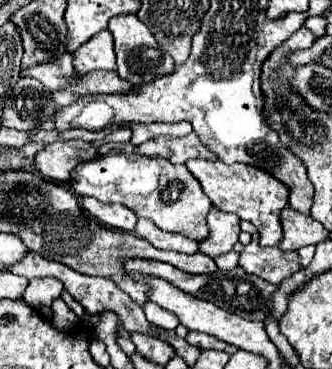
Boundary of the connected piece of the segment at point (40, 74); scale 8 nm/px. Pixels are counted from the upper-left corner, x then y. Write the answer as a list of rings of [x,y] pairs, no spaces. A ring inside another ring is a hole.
[[[65,52],[53,62],[43,62],[43,64],[35,64],[35,66],[27,68],[27,72],[23,76],[43,82],[49,90],[63,88],[63,84],[67,84],[67,80],[71,80],[71,76],[75,76],[71,60],[73,60],[73,56]]]

